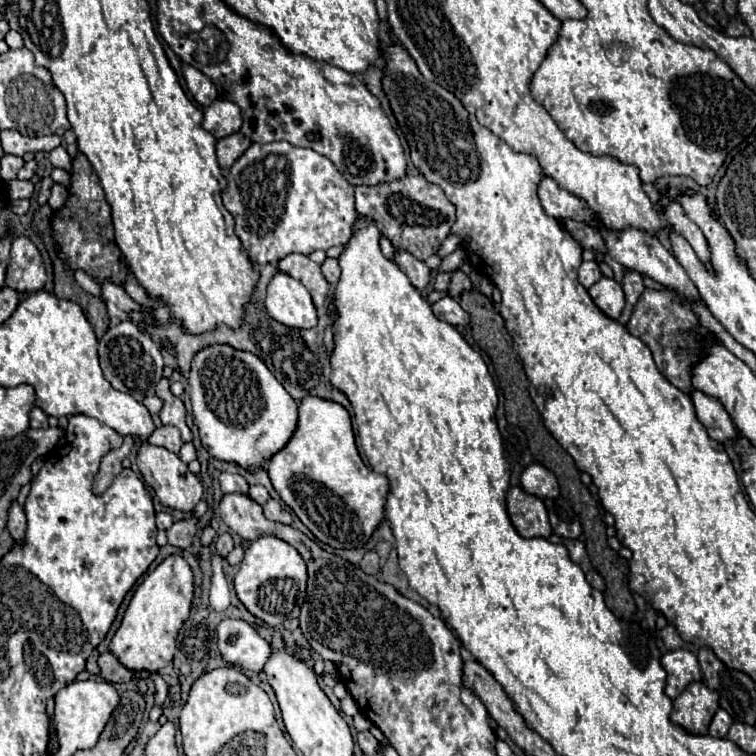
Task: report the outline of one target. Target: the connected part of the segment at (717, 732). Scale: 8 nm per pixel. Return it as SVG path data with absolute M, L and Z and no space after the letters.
M719 708L717 714L713 716L711 724L709 724L709 736L715 736L715 738L725 738L727 736L727 730L731 726L731 716Z

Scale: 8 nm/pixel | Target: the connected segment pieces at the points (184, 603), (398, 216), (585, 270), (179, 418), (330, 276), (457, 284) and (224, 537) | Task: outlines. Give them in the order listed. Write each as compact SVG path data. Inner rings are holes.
M179 554L165 558L151 574L143 578L137 586L129 608L123 616L119 630L115 632L109 650L125 664L129 670L159 672L165 668L175 654L177 632L189 618L193 602L193 572L187 560Z
M407 174L401 180L393 180L389 184L355 186L355 204L357 212L371 218L395 248L407 250L419 260L427 260L437 252L455 222L455 206L445 198L441 188L429 184L421 174Z
M595 260L581 264L581 268L579 268L579 282L585 288L591 288L599 278L601 278L601 270L599 270L599 264Z
M161 378L161 382L157 384L155 394L163 400L163 408L159 412L159 420L163 424L177 426L179 432L181 432L181 440L183 442L191 442L193 440L193 434L191 434L189 426L185 424L185 406L183 406L181 398L177 398L177 396L173 396L169 392L169 380L167 378Z
M327 258L321 266L323 270L323 276L327 278L327 282L335 288L337 282L339 282L339 276L341 276L341 268L339 268L339 260L337 258Z
M457 270L457 272L453 272L453 274L451 274L449 294L451 294L453 298L459 298L459 294L463 294L465 290L471 290L471 288L473 288L473 286L471 286L471 280L469 280L469 276L467 276L465 272Z
M227 532L219 534L217 540L215 540L215 548L217 548L217 554L225 558L233 550L233 538L231 538L231 534L227 534Z

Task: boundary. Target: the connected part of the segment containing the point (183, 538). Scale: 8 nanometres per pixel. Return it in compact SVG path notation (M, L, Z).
M201 500L201 502L193 508L193 512L191 512L189 518L177 520L177 522L167 530L169 544L173 544L173 546L177 546L177 548L181 548L181 550L189 548L189 546L191 546L191 540L193 540L193 536L195 536L195 532L197 532L197 522L199 522L199 518L205 514L205 510L207 510L207 504Z

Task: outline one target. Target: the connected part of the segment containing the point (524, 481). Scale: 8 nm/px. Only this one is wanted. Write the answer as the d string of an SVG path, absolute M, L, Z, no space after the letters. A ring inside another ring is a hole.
M531 464L521 474L521 486L529 494L535 494L539 498L557 498L559 496L559 484L557 478L541 464Z

